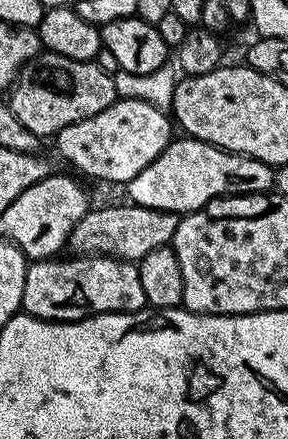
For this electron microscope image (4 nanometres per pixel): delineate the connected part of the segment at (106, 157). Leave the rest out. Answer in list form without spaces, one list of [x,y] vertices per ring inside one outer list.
[[[121,98],[98,112],[98,116],[62,128],[54,136],[54,143],[57,152],[73,166],[71,169],[81,170],[85,179],[101,178],[104,182],[126,184],[168,147],[174,138],[172,130],[173,119],[165,111],[142,104],[142,100]]]

